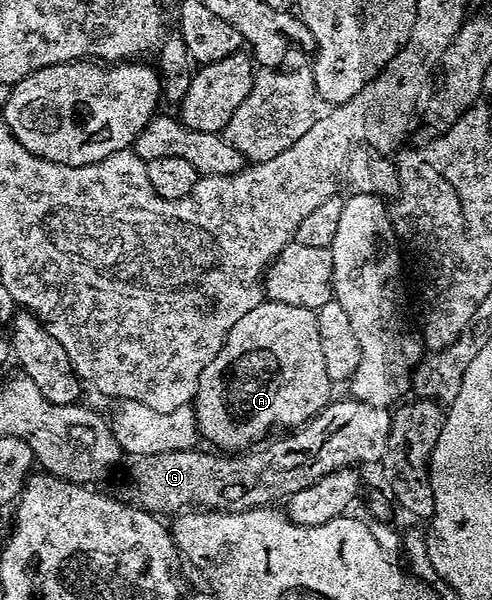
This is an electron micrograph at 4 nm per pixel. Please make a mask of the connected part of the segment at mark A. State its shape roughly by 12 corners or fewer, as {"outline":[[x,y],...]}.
{"outline":[[265,299],[230,327],[194,396],[236,455],[299,427],[334,383],[316,310]]}

